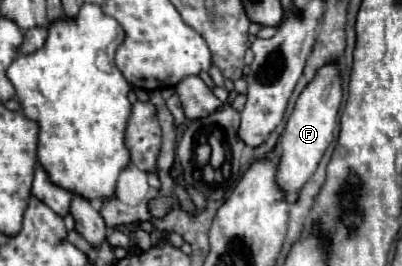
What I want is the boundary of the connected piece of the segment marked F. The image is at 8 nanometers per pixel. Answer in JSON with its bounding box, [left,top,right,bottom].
[277,65,343,205]

